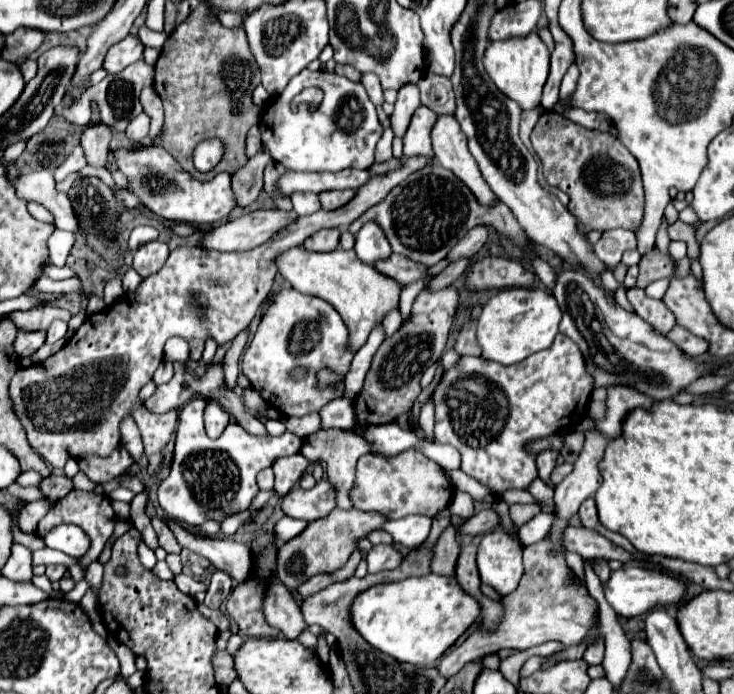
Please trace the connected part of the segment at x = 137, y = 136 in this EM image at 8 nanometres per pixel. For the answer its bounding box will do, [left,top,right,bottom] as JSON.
[127,113,149,143]

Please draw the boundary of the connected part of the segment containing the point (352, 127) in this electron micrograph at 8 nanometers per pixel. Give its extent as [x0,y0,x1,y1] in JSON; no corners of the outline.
[261,69,383,171]

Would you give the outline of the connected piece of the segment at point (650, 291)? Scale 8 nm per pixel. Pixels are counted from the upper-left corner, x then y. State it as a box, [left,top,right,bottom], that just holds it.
[645,278,669,299]

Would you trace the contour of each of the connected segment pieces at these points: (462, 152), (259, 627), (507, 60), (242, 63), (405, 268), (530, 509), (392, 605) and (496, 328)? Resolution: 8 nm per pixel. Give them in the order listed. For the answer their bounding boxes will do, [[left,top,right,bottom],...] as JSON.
[[431,115,497,205],[227,577,279,637],[483,33,549,109],[153,9,263,175],[375,253,435,285],[509,505,541,527],[349,573,479,667],[477,287,561,365]]

